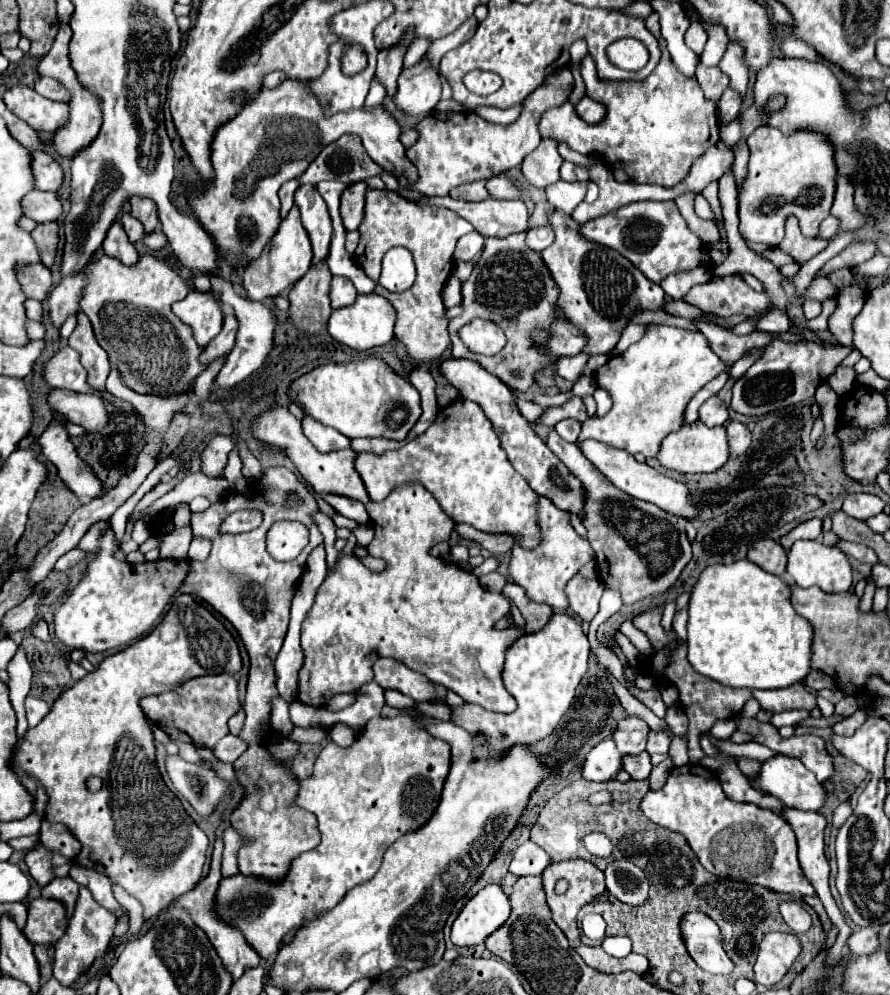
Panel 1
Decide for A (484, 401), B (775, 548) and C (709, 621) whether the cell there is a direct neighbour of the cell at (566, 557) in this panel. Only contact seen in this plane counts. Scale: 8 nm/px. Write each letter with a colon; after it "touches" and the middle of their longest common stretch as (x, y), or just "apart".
A: touches (552, 502)
B: apart
C: apart

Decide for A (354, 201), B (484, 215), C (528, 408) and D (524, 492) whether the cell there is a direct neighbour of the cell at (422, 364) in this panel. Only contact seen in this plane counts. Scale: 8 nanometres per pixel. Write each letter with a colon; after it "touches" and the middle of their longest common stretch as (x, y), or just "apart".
A: touches (363, 208)
B: touches (459, 216)
C: apart
D: touches (426, 430)

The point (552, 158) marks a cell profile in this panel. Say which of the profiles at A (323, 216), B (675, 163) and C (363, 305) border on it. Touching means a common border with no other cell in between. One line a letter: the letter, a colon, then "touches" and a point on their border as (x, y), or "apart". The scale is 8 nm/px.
A: apart
B: touches (551, 136)
C: apart

